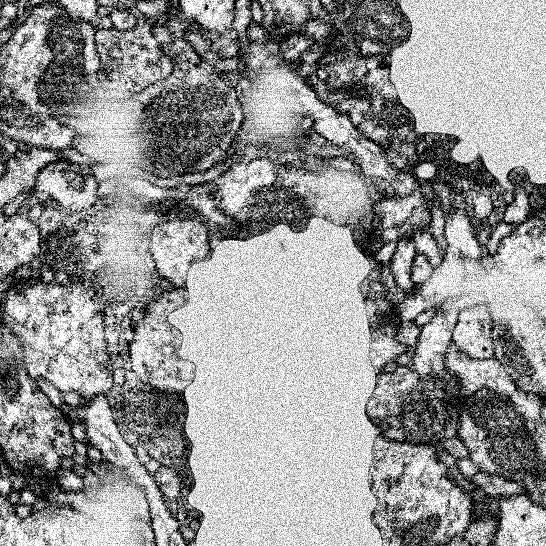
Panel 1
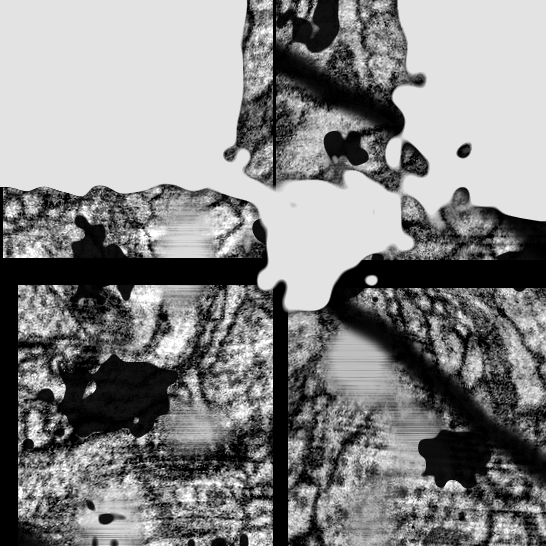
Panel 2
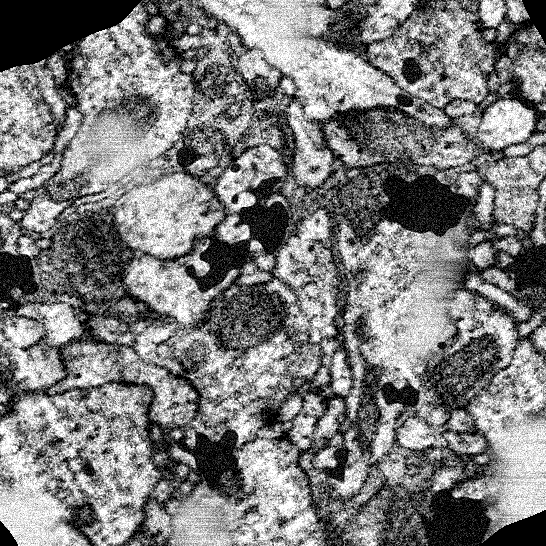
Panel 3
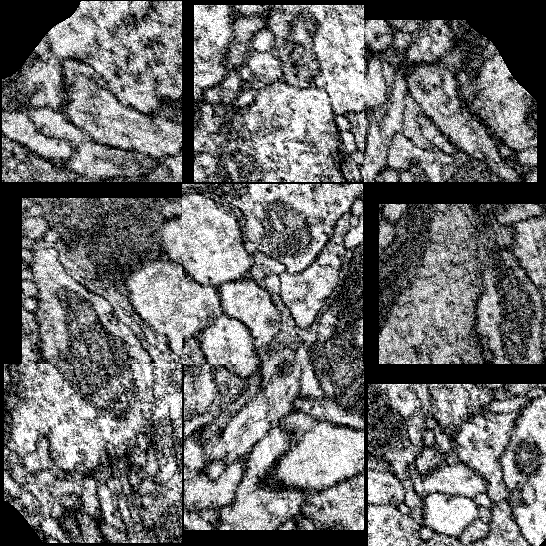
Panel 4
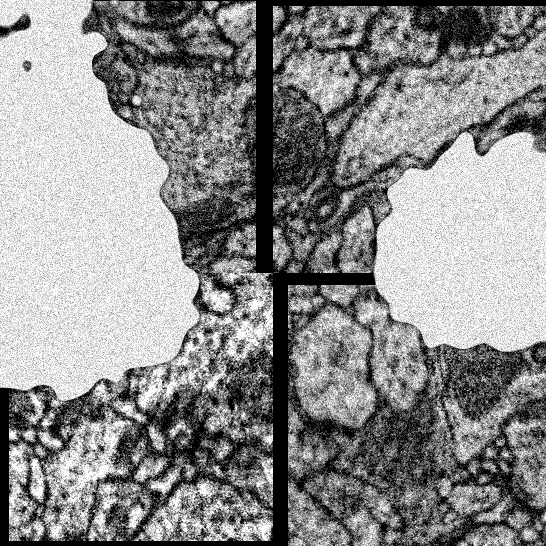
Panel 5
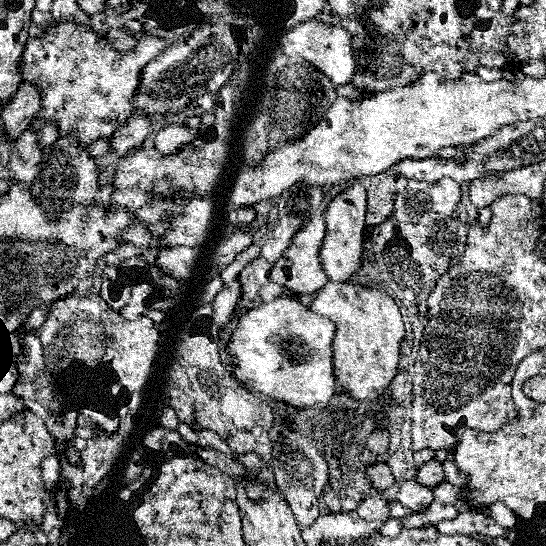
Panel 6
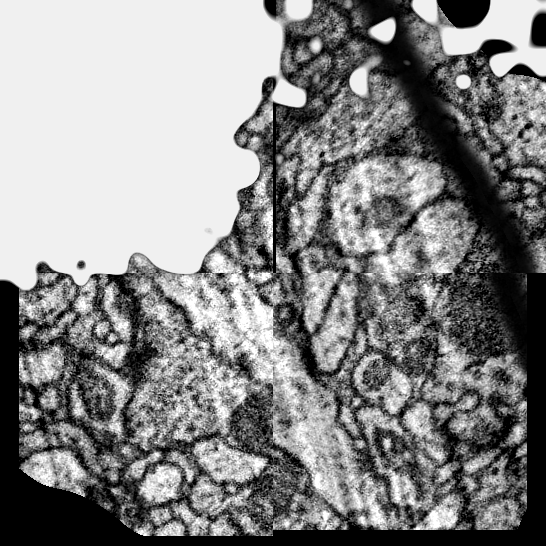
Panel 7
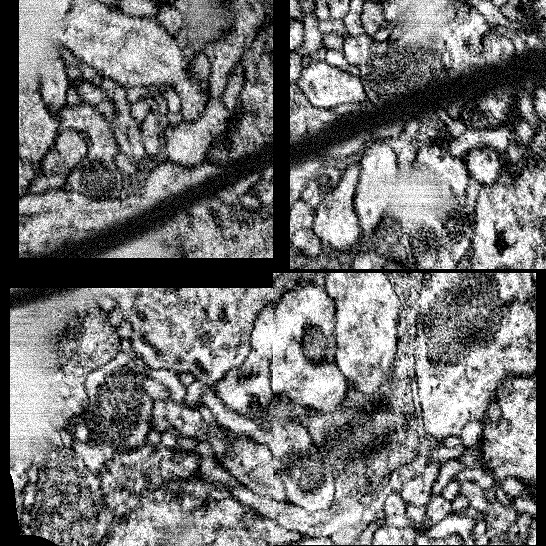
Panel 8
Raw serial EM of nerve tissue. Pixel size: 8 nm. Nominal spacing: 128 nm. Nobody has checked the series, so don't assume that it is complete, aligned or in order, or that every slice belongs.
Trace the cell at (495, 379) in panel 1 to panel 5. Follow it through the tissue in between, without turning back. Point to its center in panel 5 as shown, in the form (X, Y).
(110, 448)

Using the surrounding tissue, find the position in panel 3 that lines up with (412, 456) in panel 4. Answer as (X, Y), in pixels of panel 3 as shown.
(452, 164)

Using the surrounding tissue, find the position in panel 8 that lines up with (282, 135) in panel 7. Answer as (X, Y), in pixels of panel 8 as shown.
(203, 373)

